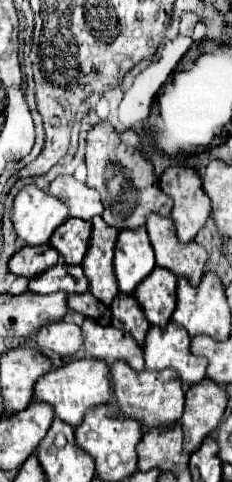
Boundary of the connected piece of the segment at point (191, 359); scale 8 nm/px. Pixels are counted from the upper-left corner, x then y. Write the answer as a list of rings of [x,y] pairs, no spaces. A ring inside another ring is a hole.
[[[169,321],[167,327],[151,327],[145,339],[145,369],[161,371],[173,369],[177,371],[183,389],[187,391],[191,385],[197,385],[205,379],[207,361],[191,355],[189,351],[189,335],[181,325]]]

